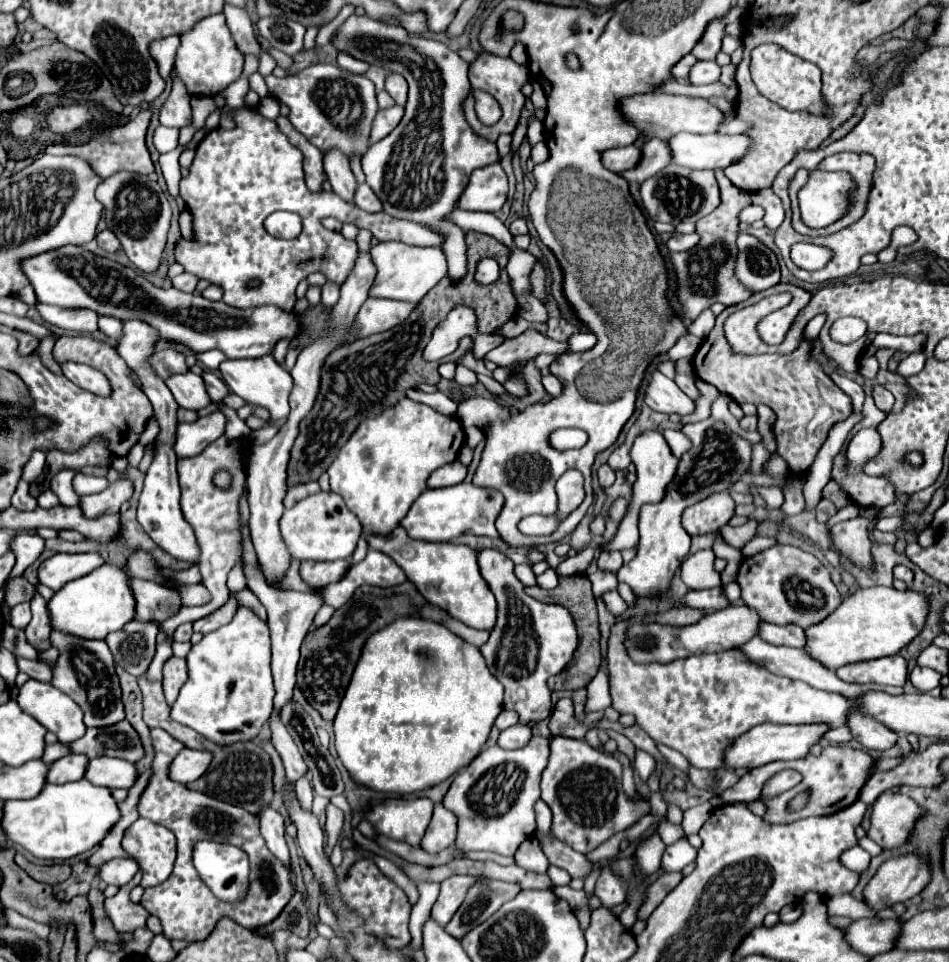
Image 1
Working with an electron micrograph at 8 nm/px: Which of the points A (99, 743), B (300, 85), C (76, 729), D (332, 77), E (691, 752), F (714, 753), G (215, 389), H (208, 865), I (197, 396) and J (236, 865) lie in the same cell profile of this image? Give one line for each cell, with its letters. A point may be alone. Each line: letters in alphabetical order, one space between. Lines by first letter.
A
B D
C
E F
G
H J
I

